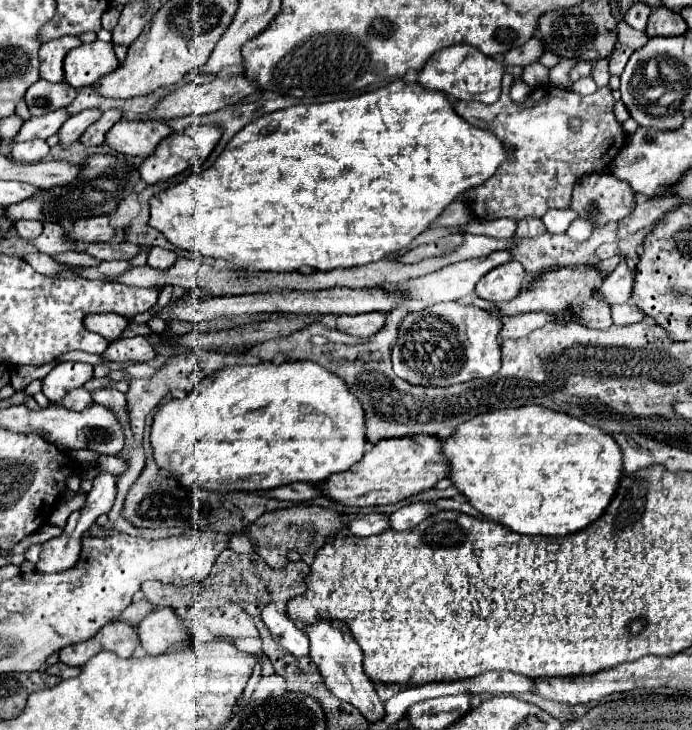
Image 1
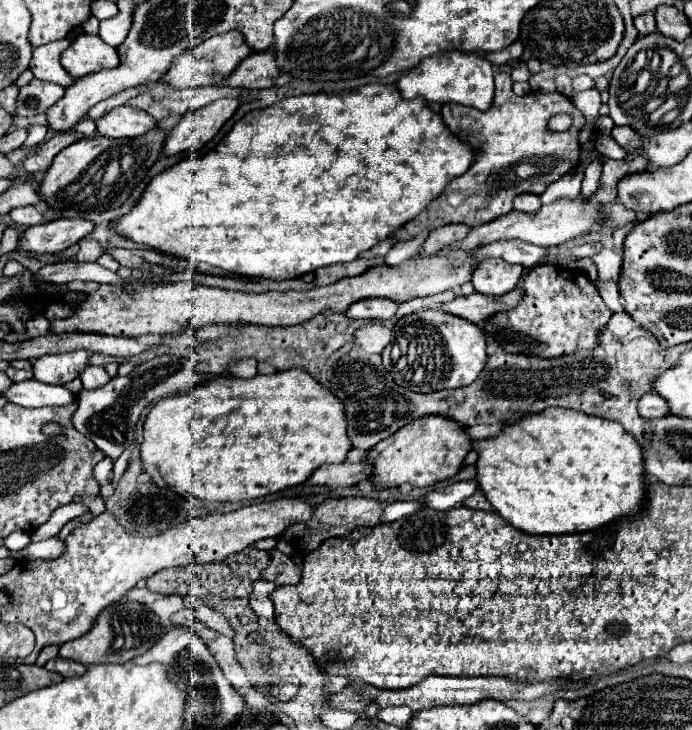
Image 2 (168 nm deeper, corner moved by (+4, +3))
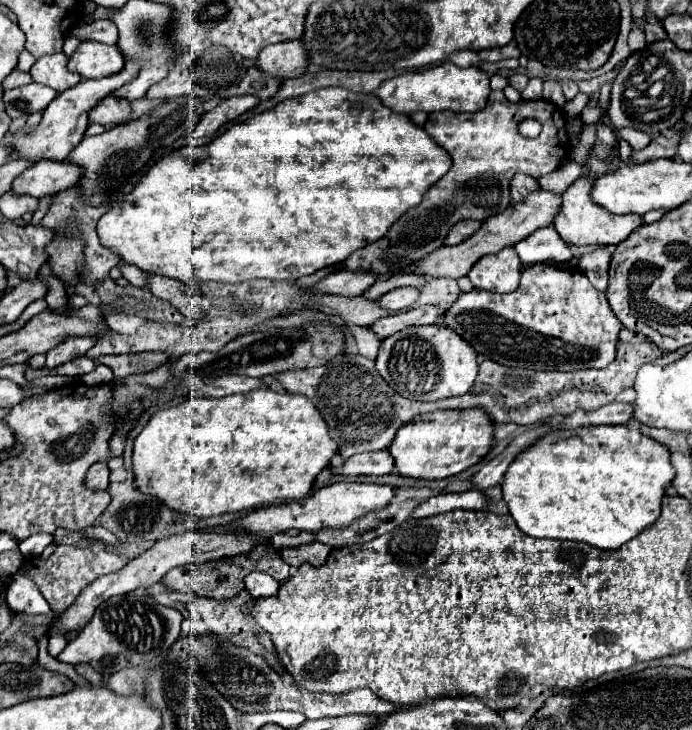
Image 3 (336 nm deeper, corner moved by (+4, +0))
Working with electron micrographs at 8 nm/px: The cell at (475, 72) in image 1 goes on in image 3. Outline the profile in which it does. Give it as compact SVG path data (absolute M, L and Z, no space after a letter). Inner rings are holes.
M446 61L442 65L436 65L432 69L426 71L418 71L418 73L404 73L398 75L394 79L384 81L376 95L380 97L380 101L396 111L396 113L414 113L414 111L426 111L426 113L434 113L434 111L480 111L486 107L488 103L488 95L490 95L490 75L486 71L482 71L480 67L472 65L472 67L456 67L454 63Z

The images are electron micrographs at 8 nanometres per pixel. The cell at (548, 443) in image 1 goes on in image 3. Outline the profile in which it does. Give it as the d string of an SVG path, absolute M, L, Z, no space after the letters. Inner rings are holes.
M590 425L578 429L554 429L530 447L522 449L510 463L502 481L502 499L518 529L536 539L584 541L604 551L616 551L660 517L664 487L672 481L670 453L664 445L650 441L632 425Z

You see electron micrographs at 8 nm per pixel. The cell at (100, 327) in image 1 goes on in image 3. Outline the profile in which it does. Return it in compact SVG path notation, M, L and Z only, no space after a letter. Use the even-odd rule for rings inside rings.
M46 263L46 265L40 267L38 275L42 277L42 281L48 283L48 293L46 293L46 297L44 297L46 303L48 303L48 309L60 313L60 311L64 311L64 309L68 307L68 293L66 293L64 283L62 283L56 275L52 275L50 271L52 271L50 265Z

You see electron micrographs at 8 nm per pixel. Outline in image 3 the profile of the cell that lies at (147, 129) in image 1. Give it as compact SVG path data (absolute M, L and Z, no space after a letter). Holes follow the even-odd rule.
M108 95L92 113L90 113L90 121L104 125L104 127L116 127L122 123L132 121L132 109L128 101L120 101L114 95Z

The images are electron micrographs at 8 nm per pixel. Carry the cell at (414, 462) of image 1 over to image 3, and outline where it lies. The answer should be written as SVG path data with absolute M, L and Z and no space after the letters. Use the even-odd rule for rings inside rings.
M480 409L464 411L434 411L424 413L404 425L390 443L388 453L394 459L398 475L412 479L446 479L458 475L460 471L476 465L490 449L494 441L492 421L480 413Z

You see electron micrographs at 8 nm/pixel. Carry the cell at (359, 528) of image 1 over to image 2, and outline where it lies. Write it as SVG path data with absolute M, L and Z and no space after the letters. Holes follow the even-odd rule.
M408 500L408 502L392 502L386 506L386 512L384 512L384 522L390 522L390 520L398 520L398 518L404 518L408 514L414 514L422 508L422 502L420 500Z

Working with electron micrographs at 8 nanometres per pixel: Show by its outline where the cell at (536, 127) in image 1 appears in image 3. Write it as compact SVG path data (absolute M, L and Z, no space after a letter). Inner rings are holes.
M500 89L490 93L488 105L482 111L430 113L424 129L450 153L454 161L450 173L432 185L424 195L424 201L410 213L404 213L404 217L400 217L380 241L352 253L344 261L346 269L372 269L376 277L388 279L390 273L396 273L400 267L442 247L448 229L460 219L484 221L502 213L510 205L510 181L516 173L526 173L538 181L542 175L562 167L568 161L570 151L566 119L556 105L544 99L510 103ZM524 119L536 119L542 123L540 137L528 139L520 135L518 125Z

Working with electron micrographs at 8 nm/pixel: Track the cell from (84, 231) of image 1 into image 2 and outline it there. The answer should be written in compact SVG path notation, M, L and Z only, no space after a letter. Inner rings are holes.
M58 218L52 222L42 222L38 226L26 228L20 238L20 248L38 256L56 254L80 242L90 232L92 232L92 222L88 220Z

